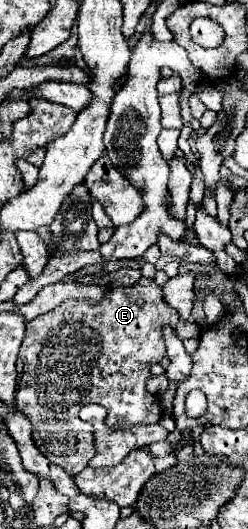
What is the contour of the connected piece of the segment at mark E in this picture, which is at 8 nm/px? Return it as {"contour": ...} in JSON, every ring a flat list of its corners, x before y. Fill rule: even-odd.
{"contour":[[140,278,140,282,136,282,134,286,128,286,128,288,124,288,124,286,110,288,108,294,106,294,106,298,100,300,100,302,90,302,90,300,66,300,66,302,60,304,58,308,42,314,42,316,38,316,38,318,34,318,34,320,30,320,30,322,26,324,26,336,24,336,22,346,20,346,20,358,24,360,24,368,22,368,22,374,20,374,20,380,18,380,16,406,18,406,18,410,22,410,22,414,32,422,32,440,34,440,36,448,38,448,52,464,58,464,58,466,62,466,70,476,76,476,76,474,82,472,82,470,88,466,88,462,92,460,92,456,94,456,94,452,96,452,96,448,94,448,94,428,92,428,92,424,82,422,82,420,78,418,78,412,80,412,80,408,82,408,84,404,96,402,96,404,102,404,104,408,108,408,106,426,118,426,118,428,122,428,122,426,134,426,134,424,156,424,156,422,162,418,162,410,160,410,158,398,156,398,154,394,148,394,146,382,148,382,148,378,152,376,150,366,156,364,156,362,160,362,160,360,164,358,164,354,166,354,164,340,162,340,162,336,160,336,160,328,162,328,164,324,172,324,174,330,178,332,178,336,180,336,182,340,186,340,186,338,198,338,198,336,200,336,200,326,198,326,196,322,182,320,180,314,178,314,172,306,168,306,168,304,164,302,162,288,160,288,158,284,154,284,154,280,148,280,148,278]]}

